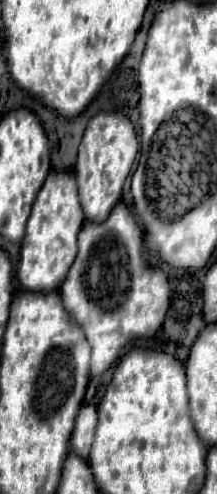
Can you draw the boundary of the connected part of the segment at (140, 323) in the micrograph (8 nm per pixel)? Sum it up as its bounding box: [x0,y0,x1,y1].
[61,201,169,375]

